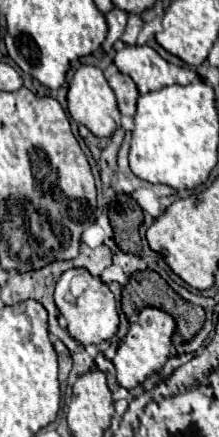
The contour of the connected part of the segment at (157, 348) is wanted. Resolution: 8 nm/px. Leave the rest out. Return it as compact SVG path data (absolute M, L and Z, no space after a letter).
M144 307L140 313L138 313L138 321L130 325L126 337L120 341L118 345L118 351L112 359L114 367L116 367L116 377L118 377L118 383L126 389L134 389L138 383L142 383L150 373L158 371L164 361L168 359L170 355L170 345L172 345L172 333L176 329L176 323L174 319L164 313L162 309L156 309L156 307Z

